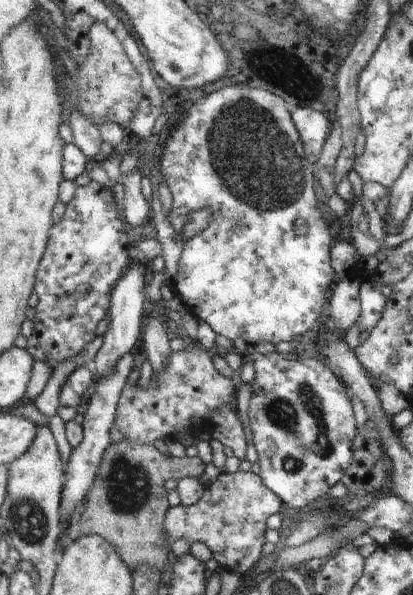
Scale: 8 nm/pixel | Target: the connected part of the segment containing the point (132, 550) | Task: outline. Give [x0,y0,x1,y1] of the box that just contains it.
[77,439,205,572]

